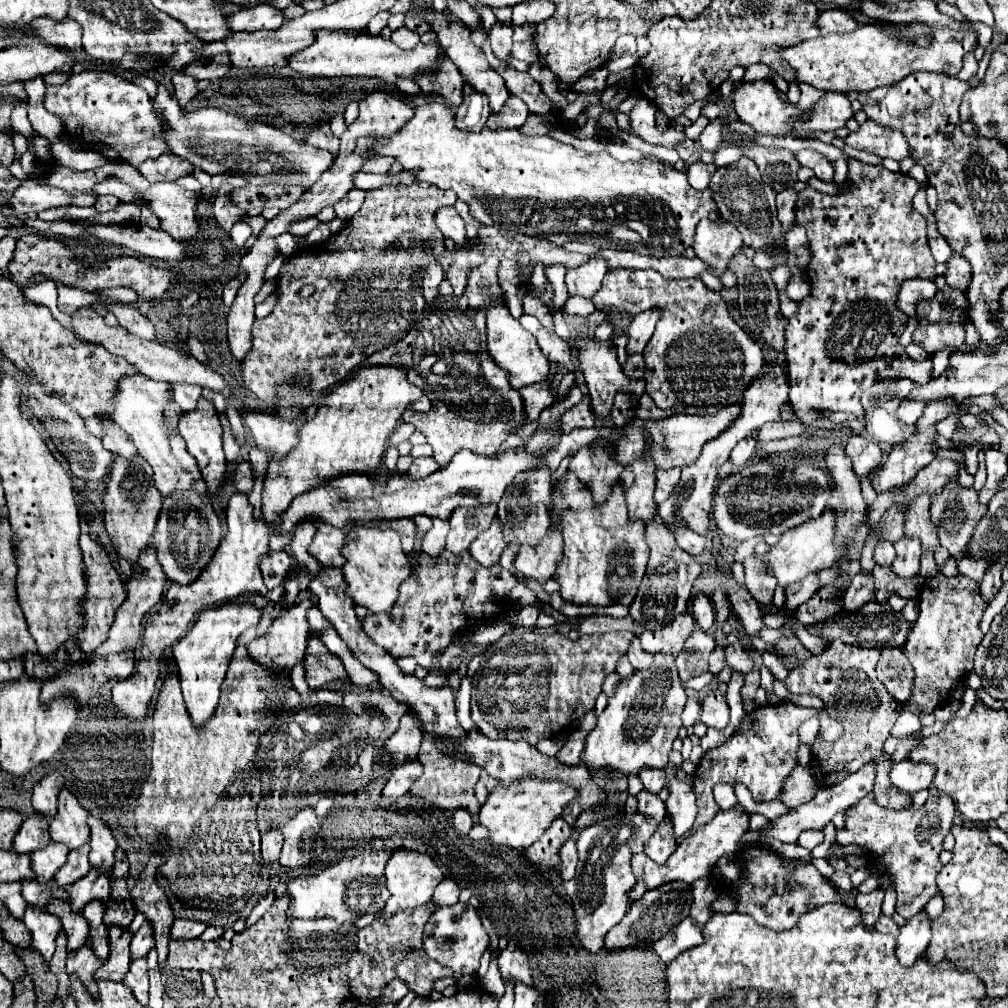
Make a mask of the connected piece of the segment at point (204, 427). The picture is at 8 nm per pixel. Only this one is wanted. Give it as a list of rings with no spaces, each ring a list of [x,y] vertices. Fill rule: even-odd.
[[[198,399],[198,405],[194,411],[184,411],[184,415],[180,415],[178,431],[188,445],[188,453],[198,461],[200,471],[208,483],[208,491],[216,493],[226,475],[226,457],[224,457],[224,449],[222,449],[222,427],[220,427],[214,405],[206,399]]]

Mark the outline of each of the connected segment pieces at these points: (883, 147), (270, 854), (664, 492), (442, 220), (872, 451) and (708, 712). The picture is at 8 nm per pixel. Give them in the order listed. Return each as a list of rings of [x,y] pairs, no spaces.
[[[870,119],[858,127],[858,131],[848,133],[848,137],[842,139],[846,145],[868,151],[878,157],[890,157],[896,161],[902,161],[902,157],[908,157],[908,145],[906,137],[890,127],[884,127],[880,123],[872,123]]]
[[[272,829],[272,831],[262,833],[262,859],[264,859],[266,863],[276,861],[278,855],[280,855],[282,843],[284,843],[284,837],[280,835],[278,829]]]
[[[672,467],[668,471],[656,471],[656,493],[654,493],[654,501],[662,503],[670,497],[670,493],[674,491],[676,483],[680,481],[680,467]]]
[[[442,207],[440,211],[436,211],[436,227],[442,231],[444,237],[454,239],[454,243],[458,247],[466,245],[464,221],[460,219],[460,215],[456,213],[454,207]]]
[[[858,435],[846,443],[846,453],[850,455],[850,459],[854,463],[854,471],[858,473],[858,477],[868,475],[870,471],[878,469],[880,461],[882,461],[880,447]]]
[[[716,687],[702,699],[702,723],[706,727],[714,727],[714,729],[722,729],[728,725],[728,715],[730,715],[730,707],[726,701],[726,695],[720,693]]]

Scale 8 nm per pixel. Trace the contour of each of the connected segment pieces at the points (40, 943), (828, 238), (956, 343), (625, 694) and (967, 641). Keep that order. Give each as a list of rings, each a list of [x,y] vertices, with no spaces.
[[[28,905],[22,921],[32,931],[32,947],[38,949],[46,961],[50,961],[54,955],[54,939],[62,929],[60,919],[48,911],[40,911],[40,907]]]
[[[848,159],[848,177],[842,185],[842,191],[838,195],[824,195],[824,193],[818,193],[818,191],[812,191],[812,189],[804,189],[802,193],[798,193],[798,201],[796,201],[796,223],[802,225],[806,229],[806,235],[808,235],[808,247],[810,247],[810,263],[808,263],[808,269],[806,269],[806,277],[810,281],[810,295],[804,297],[800,303],[798,303],[798,311],[788,319],[788,325],[786,325],[786,345],[784,345],[784,353],[786,353],[786,361],[788,361],[788,379],[790,379],[790,403],[798,415],[798,419],[802,423],[812,423],[812,421],[818,421],[822,419],[814,409],[828,409],[828,411],[844,411],[844,413],[854,413],[860,421],[864,421],[864,409],[862,409],[862,403],[860,403],[860,395],[864,389],[872,387],[876,379],[880,379],[882,373],[890,375],[894,373],[894,365],[892,363],[886,363],[884,359],[878,359],[876,357],[876,351],[878,351],[878,345],[884,345],[884,357],[900,357],[900,375],[910,375],[908,379],[914,379],[916,383],[928,383],[930,379],[930,371],[928,371],[928,363],[924,361],[912,361],[908,355],[906,355],[906,349],[898,345],[898,337],[902,335],[902,331],[906,329],[908,325],[908,317],[904,313],[900,313],[896,309],[896,299],[898,299],[898,289],[902,285],[904,279],[910,279],[910,277],[928,277],[928,279],[936,279],[934,275],[934,257],[930,253],[930,247],[928,247],[928,239],[926,239],[926,219],[916,211],[912,209],[912,197],[916,195],[916,191],[920,189],[920,183],[914,181],[912,177],[904,175],[904,173],[892,173],[888,169],[884,169],[882,165],[868,165],[868,163],[862,163],[858,159]]]
[[[944,285],[944,289],[940,289],[932,301],[916,303],[914,319],[916,319],[918,327],[914,331],[912,341],[922,345],[928,355],[942,351],[944,347],[960,347],[960,345],[964,345],[964,323],[968,321],[968,299],[966,299],[964,291],[956,291],[956,287]]]
[[[654,655],[648,671],[634,671],[628,679],[620,679],[606,709],[598,715],[598,725],[588,733],[582,763],[594,769],[602,765],[618,767],[626,775],[638,773],[644,765],[666,767],[672,743],[678,739],[686,699],[686,689],[676,671],[676,657]]]
[[[934,575],[924,583],[920,591],[920,615],[904,645],[904,655],[916,671],[912,697],[908,701],[912,711],[934,711],[950,699],[952,687],[972,671],[974,653],[982,641],[978,623],[986,607],[988,603],[980,595],[980,585],[966,575]]]

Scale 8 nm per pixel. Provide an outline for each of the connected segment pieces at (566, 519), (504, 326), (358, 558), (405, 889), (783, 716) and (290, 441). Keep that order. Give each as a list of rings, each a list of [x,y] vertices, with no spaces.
[[[568,471],[560,483],[554,483],[550,515],[560,517],[564,527],[562,561],[554,573],[562,599],[576,605],[612,605],[616,601],[630,605],[644,577],[650,549],[644,539],[644,523],[628,519],[622,483],[616,483],[606,503],[596,505],[588,487]]]
[[[486,301],[486,329],[488,329],[488,353],[500,365],[510,373],[512,387],[520,389],[524,385],[532,385],[538,381],[548,379],[550,361],[544,357],[542,349],[538,347],[536,337],[526,331],[518,319],[514,319],[502,301]]]
[[[354,527],[348,531],[346,545],[340,551],[346,557],[346,565],[342,567],[344,579],[348,581],[348,593],[354,603],[380,613],[388,611],[396,597],[400,583],[410,575],[410,563],[400,545],[400,535],[394,529],[376,529],[376,527]]]
[[[396,849],[390,861],[386,863],[386,879],[388,879],[388,891],[392,893],[392,897],[382,909],[382,917],[390,919],[400,909],[410,909],[410,907],[428,903],[432,899],[436,885],[444,879],[444,873],[428,853],[420,853],[414,849]]]
[[[776,703],[756,707],[752,713],[744,715],[738,731],[720,747],[710,749],[700,759],[700,765],[694,773],[694,791],[700,799],[714,799],[712,789],[716,783],[744,783],[756,801],[772,801],[784,787],[786,777],[790,775],[796,761],[798,749],[798,727],[804,709],[794,703]]]
[[[244,413],[244,423],[252,431],[256,445],[264,445],[264,449],[278,455],[286,455],[298,443],[296,423],[288,423],[266,413]]]

